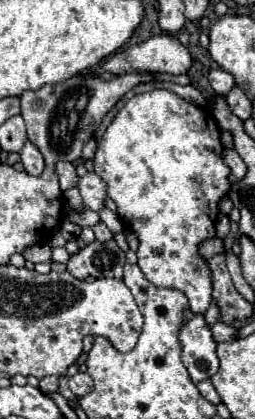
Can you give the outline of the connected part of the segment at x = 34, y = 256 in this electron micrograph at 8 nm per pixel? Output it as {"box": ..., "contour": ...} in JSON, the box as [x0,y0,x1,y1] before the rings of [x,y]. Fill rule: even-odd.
{"box":[22,243,66,271],"contour":[[[36,243],[36,245],[30,245],[30,247],[24,249],[22,255],[24,255],[24,259],[28,259],[28,261],[32,261],[32,263],[44,261],[44,263],[48,263],[54,271],[64,271],[64,269],[66,269],[62,263],[52,261],[52,247],[50,247],[48,243]]]}

